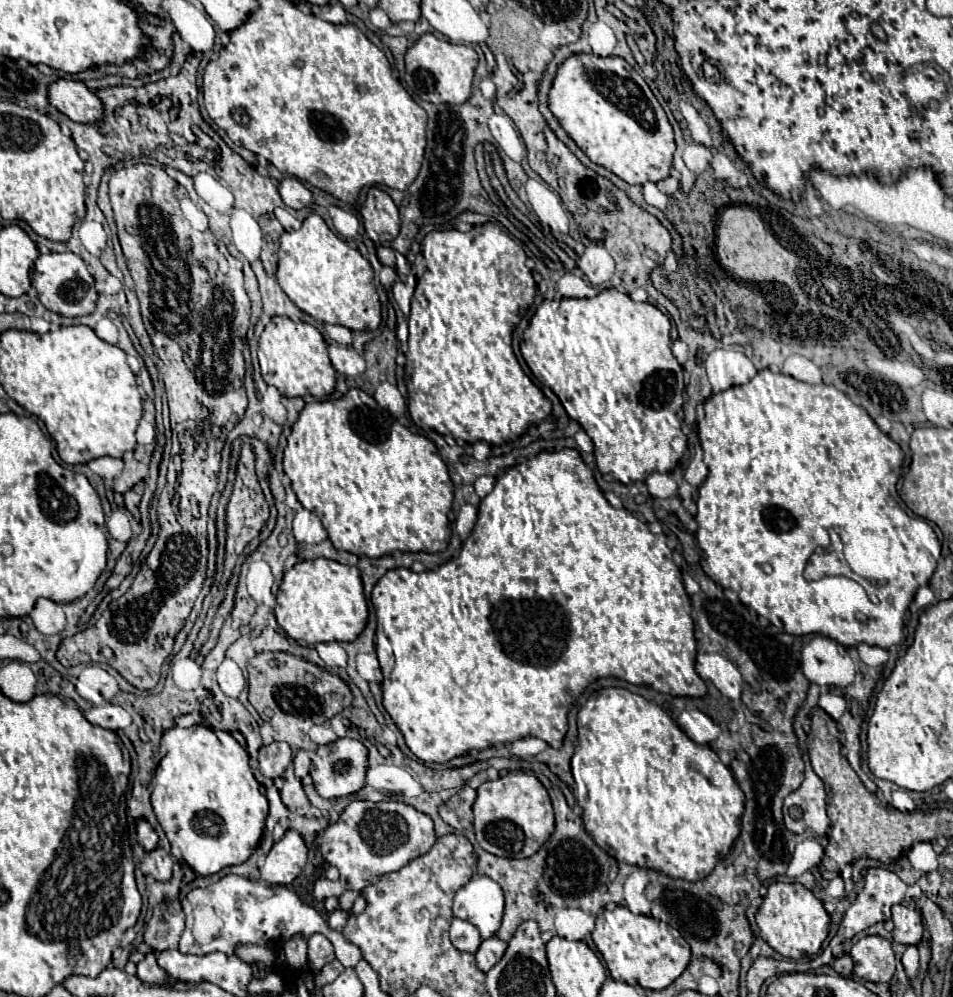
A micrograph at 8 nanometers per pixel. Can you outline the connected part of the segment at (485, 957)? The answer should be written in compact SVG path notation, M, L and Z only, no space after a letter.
M496 935L490 937L490 939L484 939L482 945L476 951L476 965L478 965L478 969L484 971L484 973L490 971L490 967L494 967L502 959L504 951L506 951L506 943L502 943Z

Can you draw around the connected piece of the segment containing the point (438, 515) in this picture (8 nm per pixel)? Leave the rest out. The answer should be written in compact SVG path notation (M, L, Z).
M350 389L344 397L340 399L328 399L328 401L312 401L306 403L306 407L302 409L298 423L292 427L290 439L288 439L288 447L284 451L284 473L290 477L292 481L292 489L298 497L298 501L308 509L314 511L324 529L328 531L330 541L334 543L336 549L340 551L348 551L354 555L364 555L364 557L384 557L390 555L394 551L410 551L410 553L420 553L420 551L428 551L428 553L436 553L436 551L444 551L448 547L450 541L450 521L448 521L448 513L452 509L452 499L454 499L454 485L450 481L448 469L442 461L442 457L438 455L436 445L422 437L422 435L414 435L412 431L408 431L404 425L400 425L388 411L380 409L378 403L374 401L372 395L364 393L362 389Z

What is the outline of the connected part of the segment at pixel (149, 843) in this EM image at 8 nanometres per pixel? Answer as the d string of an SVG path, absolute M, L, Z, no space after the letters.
M140 819L140 821L138 821L138 843L144 847L146 853L150 853L152 849L158 847L158 835L156 835L156 831L148 825L146 819Z

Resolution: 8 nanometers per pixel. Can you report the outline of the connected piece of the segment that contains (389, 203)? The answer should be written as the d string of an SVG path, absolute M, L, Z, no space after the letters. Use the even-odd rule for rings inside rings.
M370 187L364 207L360 209L365 236L376 245L384 241L392 241L400 233L401 220L398 207L392 197L378 187Z

